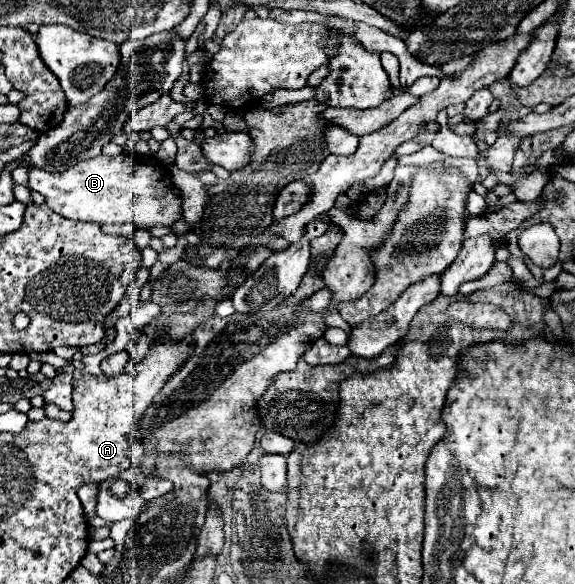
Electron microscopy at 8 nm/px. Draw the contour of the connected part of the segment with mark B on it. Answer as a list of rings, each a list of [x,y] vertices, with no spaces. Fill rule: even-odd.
[[[98,155],[92,157],[88,161],[80,161],[78,165],[62,171],[62,173],[50,173],[44,169],[36,169],[30,167],[28,171],[28,189],[30,191],[38,191],[40,195],[44,195],[46,205],[68,219],[74,221],[96,221],[96,223],[136,223],[140,227],[152,227],[152,225],[172,225],[180,215],[182,215],[182,203],[178,201],[178,197],[174,197],[172,187],[168,185],[168,181],[164,181],[164,176],[168,173],[162,173],[161,170],[150,171],[150,157],[142,157],[142,155],[116,155],[116,157],[108,157],[108,155]]]

